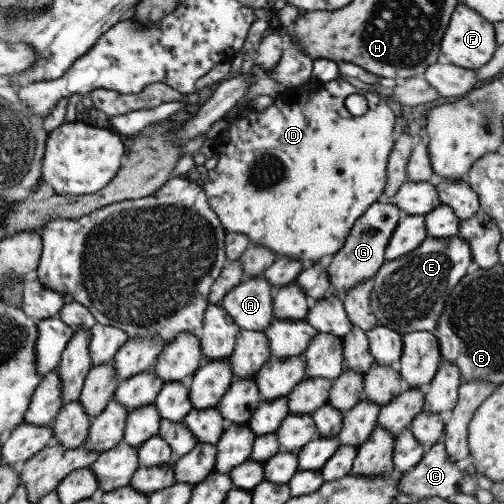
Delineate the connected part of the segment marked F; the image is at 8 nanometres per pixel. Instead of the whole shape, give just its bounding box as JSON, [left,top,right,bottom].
[439,4,496,72]

